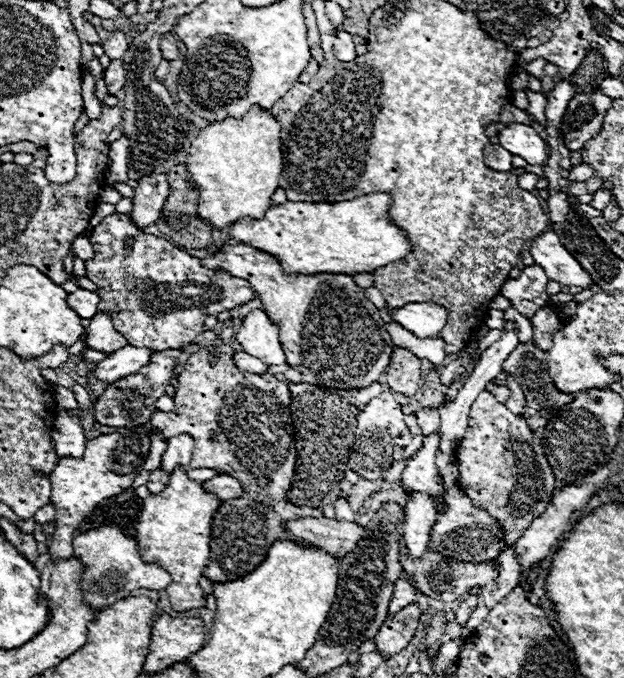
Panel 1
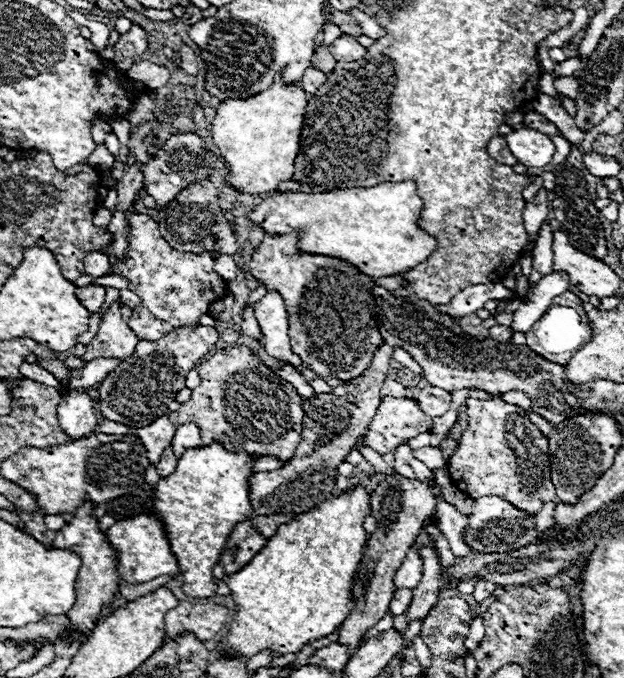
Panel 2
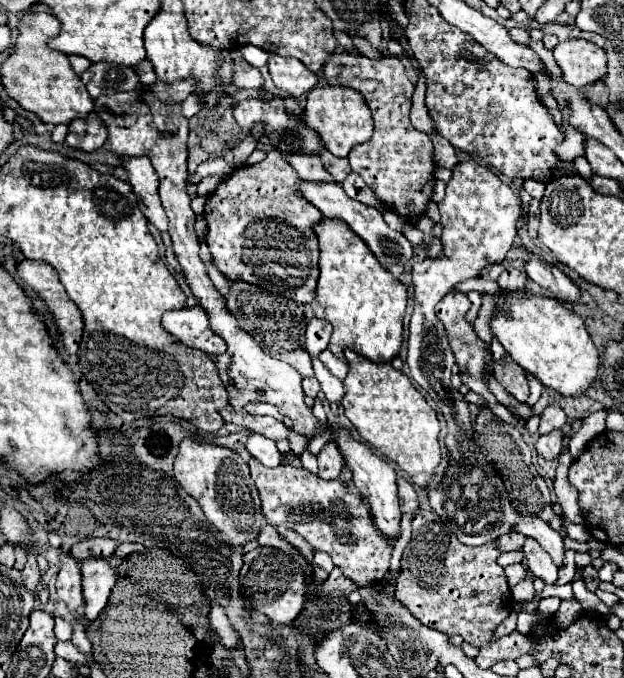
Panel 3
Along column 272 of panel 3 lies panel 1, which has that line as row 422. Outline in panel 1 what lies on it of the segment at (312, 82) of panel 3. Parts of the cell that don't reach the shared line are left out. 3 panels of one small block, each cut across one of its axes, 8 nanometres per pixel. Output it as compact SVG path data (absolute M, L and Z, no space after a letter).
M66 410L58 412L54 420L54 434L52 434L52 442L56 446L58 458L64 458L64 456L80 458L84 454L86 434L80 420L82 420L80 416L72 416Z

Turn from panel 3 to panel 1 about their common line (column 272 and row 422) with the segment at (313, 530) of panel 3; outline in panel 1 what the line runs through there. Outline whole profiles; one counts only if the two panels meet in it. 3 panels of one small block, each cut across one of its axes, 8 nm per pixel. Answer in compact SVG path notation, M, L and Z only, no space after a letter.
M482 392L472 404L466 434L460 440L460 446L456 448L456 464L458 464L458 474L460 474L458 484L478 508L492 512L492 516L502 522L506 544L514 544L522 536L528 524L546 510L556 490L552 468L546 460L544 448L534 442L534 432L520 416L514 416L502 402L498 402L492 392Z

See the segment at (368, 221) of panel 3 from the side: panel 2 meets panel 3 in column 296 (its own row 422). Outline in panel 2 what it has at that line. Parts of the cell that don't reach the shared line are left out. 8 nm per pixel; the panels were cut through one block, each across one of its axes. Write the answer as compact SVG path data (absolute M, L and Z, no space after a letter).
M188 422L188 424L180 424L178 428L176 428L176 436L174 436L174 440L172 440L172 452L174 452L174 456L182 456L184 454L184 450L188 450L188 448L196 448L196 446L200 446L202 444L202 436L200 436L200 428L196 426L196 424L192 424L192 422Z

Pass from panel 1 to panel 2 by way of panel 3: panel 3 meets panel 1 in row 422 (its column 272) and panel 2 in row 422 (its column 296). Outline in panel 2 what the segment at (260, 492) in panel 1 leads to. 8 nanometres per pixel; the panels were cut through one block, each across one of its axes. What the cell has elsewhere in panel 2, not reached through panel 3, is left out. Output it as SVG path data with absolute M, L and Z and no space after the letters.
M232 346L226 348L226 352L210 354L210 358L198 364L196 370L202 382L198 388L192 390L190 400L184 402L180 410L170 412L170 420L174 424L184 424L184 422L198 424L204 446L212 444L214 440L220 440L226 444L228 450L246 450L248 454L254 456L276 456L284 462L288 462L294 456L296 446L302 438L302 418L304 418L302 398L298 396L294 386L282 380L280 376L276 376L256 352L252 352L248 346Z

